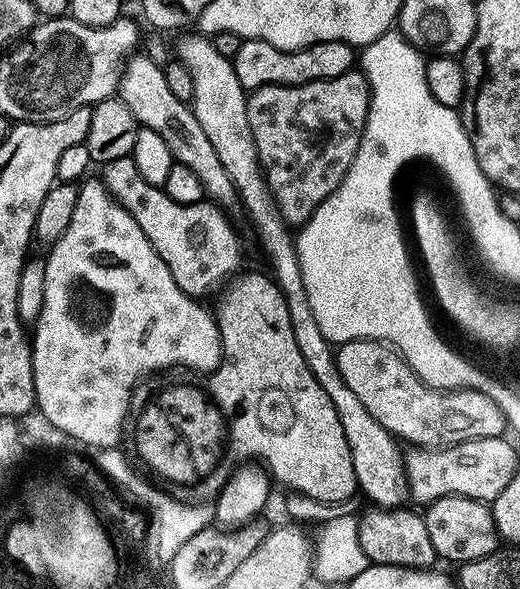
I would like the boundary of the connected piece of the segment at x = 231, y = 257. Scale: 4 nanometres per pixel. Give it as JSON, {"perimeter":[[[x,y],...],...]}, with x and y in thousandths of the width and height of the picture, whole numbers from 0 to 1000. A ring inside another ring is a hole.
{"perimeter":[[[254,265],[213,270],[213,277],[198,282],[198,294],[202,294],[198,306],[213,333],[254,365],[260,379],[267,379],[275,399],[283,399],[290,419],[298,419],[306,440],[321,447],[321,460],[329,460],[329,474],[344,480],[344,487],[360,503],[373,508],[394,508],[400,497],[413,496],[415,499],[465,455],[462,453],[463,409],[456,404],[454,385],[440,377],[442,363],[425,348],[412,346],[402,338],[365,348],[337,343],[319,331],[312,316],[283,311],[283,304],[267,297],[267,284],[260,284]]]}

